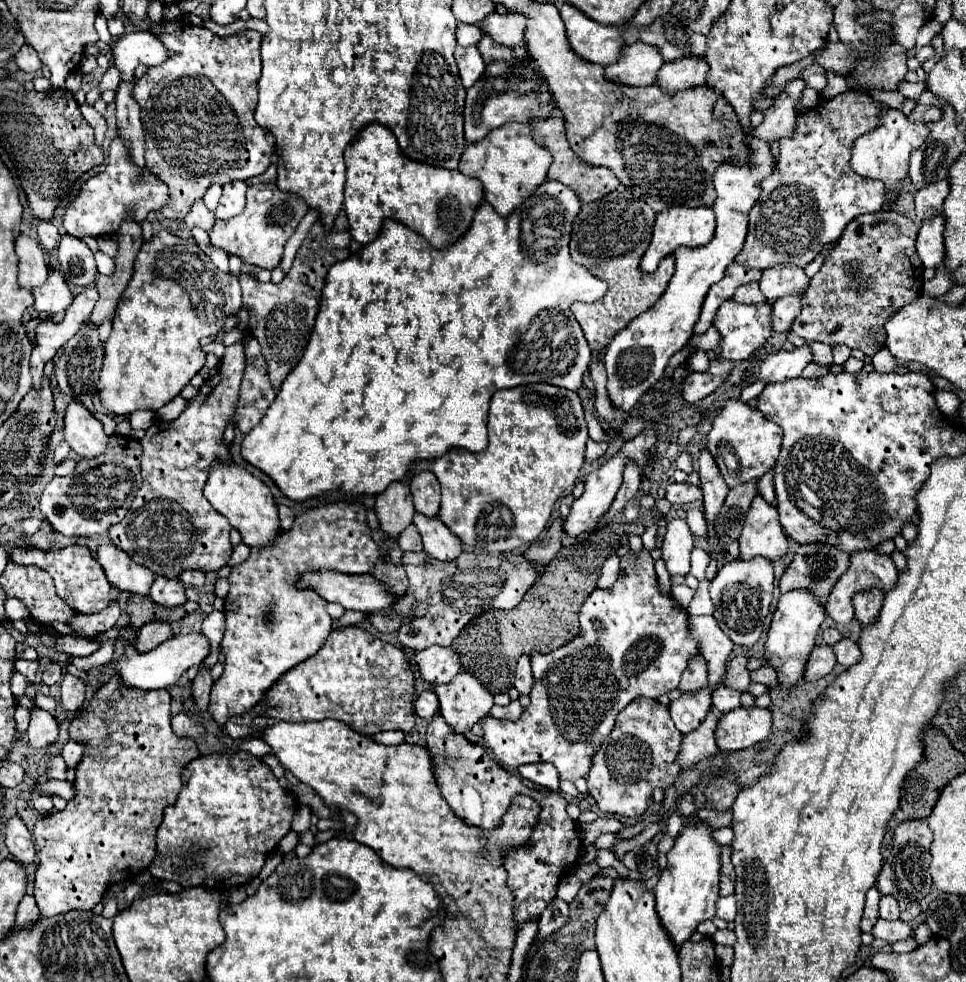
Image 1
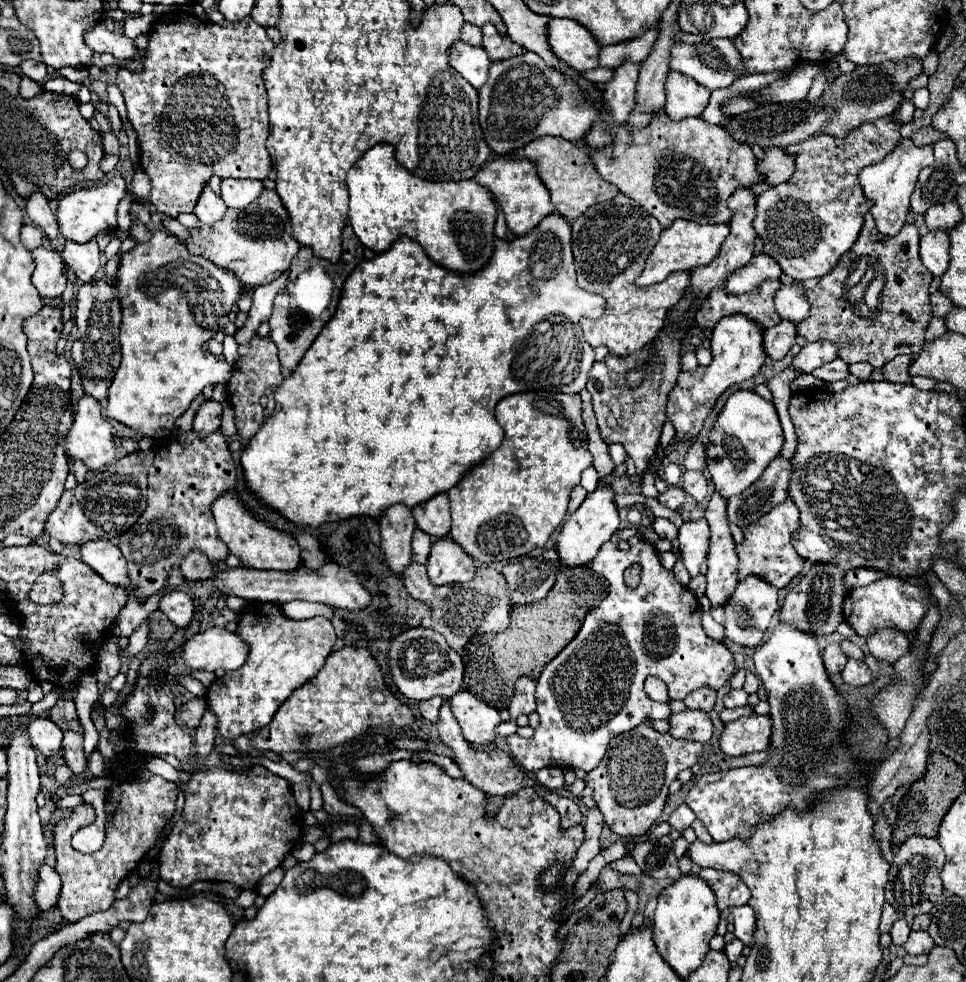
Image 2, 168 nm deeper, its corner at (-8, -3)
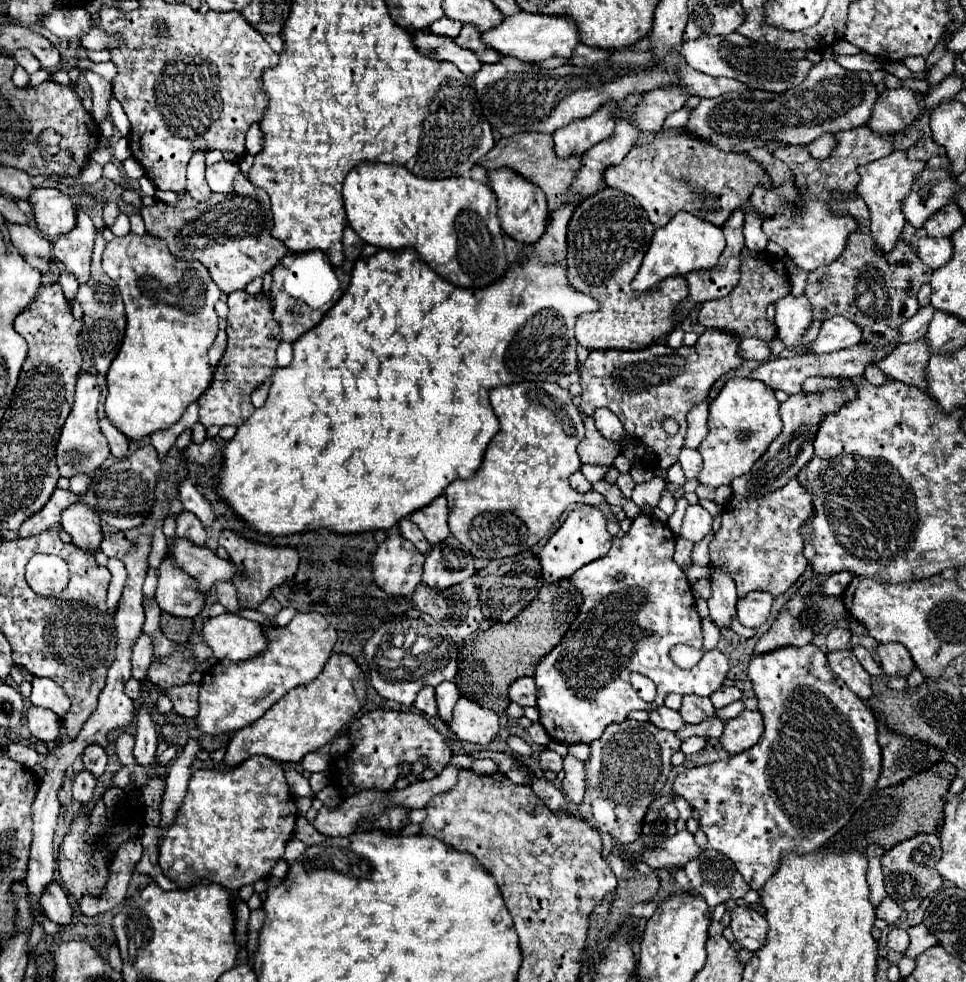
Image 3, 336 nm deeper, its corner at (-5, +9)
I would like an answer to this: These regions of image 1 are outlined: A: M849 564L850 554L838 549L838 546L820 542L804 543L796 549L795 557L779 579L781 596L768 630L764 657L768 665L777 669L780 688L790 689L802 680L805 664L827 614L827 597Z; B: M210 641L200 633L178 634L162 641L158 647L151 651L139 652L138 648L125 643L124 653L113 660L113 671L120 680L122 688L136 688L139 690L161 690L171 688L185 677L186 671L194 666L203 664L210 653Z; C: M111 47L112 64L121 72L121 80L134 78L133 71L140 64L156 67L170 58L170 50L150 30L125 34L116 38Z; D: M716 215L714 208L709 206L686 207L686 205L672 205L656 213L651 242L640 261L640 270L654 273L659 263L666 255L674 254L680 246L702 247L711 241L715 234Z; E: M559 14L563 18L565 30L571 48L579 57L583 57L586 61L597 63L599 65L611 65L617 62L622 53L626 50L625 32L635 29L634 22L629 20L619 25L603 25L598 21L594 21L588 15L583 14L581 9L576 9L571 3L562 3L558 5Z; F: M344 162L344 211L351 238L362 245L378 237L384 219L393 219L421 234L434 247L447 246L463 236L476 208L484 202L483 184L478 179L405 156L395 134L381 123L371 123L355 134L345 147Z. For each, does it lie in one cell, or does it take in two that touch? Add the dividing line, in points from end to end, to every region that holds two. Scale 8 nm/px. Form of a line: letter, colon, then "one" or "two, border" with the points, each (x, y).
A: two, border (781, 594), (790, 588), (809, 587), (825, 604)
B: one
C: one
D: one
E: one
F: one

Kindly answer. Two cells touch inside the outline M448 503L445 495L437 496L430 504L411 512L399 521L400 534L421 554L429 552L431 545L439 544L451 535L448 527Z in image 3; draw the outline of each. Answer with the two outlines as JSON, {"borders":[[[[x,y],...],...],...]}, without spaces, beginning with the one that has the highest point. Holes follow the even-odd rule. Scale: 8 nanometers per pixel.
{"borders":[[[[441,495],[424,508],[411,512],[408,518],[423,532],[429,545],[439,544],[451,535],[447,522],[448,511],[447,499]]],[[[402,518],[399,521],[400,534],[407,539],[409,543],[416,547],[416,551],[421,554],[426,554],[429,552],[431,545],[429,545],[428,540],[425,540],[425,536],[421,530],[413,524],[410,518]]]]}

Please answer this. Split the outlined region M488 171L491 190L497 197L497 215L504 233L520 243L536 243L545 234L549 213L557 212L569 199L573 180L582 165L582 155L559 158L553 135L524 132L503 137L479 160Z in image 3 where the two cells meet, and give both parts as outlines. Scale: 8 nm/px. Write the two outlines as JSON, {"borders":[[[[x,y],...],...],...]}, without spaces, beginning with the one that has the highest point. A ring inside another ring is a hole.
{"borders":[[[[524,132],[509,137],[503,137],[495,142],[491,151],[479,160],[486,171],[495,171],[496,168],[508,167],[518,172],[528,181],[533,182],[536,187],[541,188],[547,198],[549,210],[557,212],[569,199],[569,191],[572,188],[573,180],[582,165],[582,155],[570,155],[559,158],[556,155],[553,144],[553,135],[541,132]]],[[[508,167],[488,171],[488,178],[489,186],[497,197],[497,215],[503,232],[523,244],[536,243],[545,234],[549,213],[551,213],[544,192],[533,182]]]]}

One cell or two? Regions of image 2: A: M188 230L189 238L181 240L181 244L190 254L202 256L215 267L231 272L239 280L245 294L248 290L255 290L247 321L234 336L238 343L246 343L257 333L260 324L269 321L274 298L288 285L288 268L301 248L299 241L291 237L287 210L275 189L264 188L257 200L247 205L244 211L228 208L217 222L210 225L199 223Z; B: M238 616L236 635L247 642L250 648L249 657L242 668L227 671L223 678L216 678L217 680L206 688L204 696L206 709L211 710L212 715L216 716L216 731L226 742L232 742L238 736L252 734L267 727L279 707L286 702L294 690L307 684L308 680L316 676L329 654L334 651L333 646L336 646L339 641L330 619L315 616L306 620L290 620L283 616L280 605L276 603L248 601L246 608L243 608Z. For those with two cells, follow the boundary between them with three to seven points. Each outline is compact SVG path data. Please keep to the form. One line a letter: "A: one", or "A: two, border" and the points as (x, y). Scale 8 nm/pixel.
A: two, border (287, 271), (284, 271), (272, 281), (264, 285), (258, 285), (253, 289)
B: one

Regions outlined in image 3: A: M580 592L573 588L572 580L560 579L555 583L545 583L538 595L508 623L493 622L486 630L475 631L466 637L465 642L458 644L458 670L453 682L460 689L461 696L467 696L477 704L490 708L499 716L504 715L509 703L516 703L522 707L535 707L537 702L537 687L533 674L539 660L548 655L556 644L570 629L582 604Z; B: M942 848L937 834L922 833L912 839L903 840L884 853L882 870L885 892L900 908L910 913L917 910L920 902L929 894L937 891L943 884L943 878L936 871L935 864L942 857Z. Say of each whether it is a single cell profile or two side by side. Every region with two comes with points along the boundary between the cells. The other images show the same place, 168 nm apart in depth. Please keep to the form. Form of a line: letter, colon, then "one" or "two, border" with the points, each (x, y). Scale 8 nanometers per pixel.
A: two, border (532, 676), (520, 676), (507, 688), (508, 699), (511, 702)
B: one

